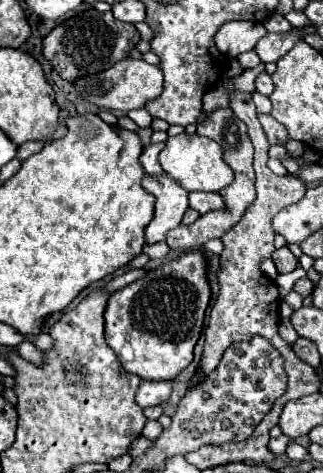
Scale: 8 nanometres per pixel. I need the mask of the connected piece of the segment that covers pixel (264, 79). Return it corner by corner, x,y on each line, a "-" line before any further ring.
260,73
260,75
256,77
254,85
256,85
256,91
258,91
258,93
262,93
262,95
266,95
266,97
268,97
268,95
274,91
272,77
270,77
268,73

